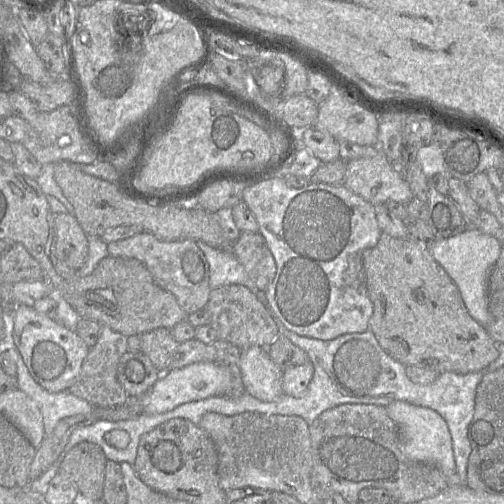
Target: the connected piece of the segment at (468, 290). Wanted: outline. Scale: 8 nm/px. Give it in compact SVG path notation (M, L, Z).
M468 228L456 236L436 239L431 247L434 259L457 285L469 314L486 329L491 321L488 309L489 276L501 253L502 244L494 235Z

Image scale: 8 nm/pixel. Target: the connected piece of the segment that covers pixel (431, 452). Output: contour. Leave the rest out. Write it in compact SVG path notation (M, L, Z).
M404 401L392 402L386 407L386 411L399 429L402 451L408 459L437 467L447 480L456 473L451 434L439 413Z

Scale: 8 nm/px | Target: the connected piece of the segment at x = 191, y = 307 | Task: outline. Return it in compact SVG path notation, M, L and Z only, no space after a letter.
M141 232L132 237L108 243L107 250L108 256L128 257L141 261L155 283L174 295L180 308L187 314L206 307L211 291L209 264L196 240L162 241L150 232Z

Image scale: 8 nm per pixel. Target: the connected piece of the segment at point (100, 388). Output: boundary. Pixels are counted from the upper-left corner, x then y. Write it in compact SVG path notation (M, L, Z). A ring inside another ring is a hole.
M102 325L97 342L89 349L82 363L80 374L68 391L96 408L113 408L126 405L129 397L117 379L117 365L125 352L127 352L127 337L113 331L106 325Z

